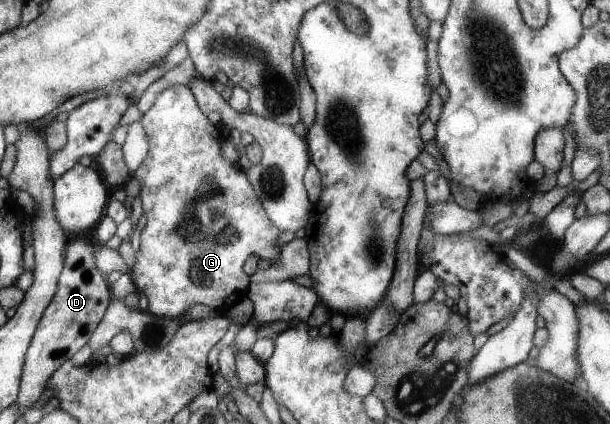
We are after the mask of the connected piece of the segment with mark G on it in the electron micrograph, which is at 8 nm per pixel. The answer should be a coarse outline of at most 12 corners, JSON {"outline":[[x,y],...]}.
{"outline":[[188,85],[150,139],[129,276],[154,316],[226,312],[282,233]]}

